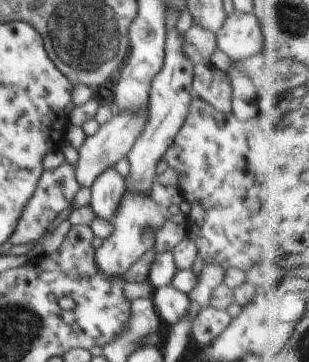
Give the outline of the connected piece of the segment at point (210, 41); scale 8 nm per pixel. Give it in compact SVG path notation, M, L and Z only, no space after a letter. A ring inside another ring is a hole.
M192 25L182 38L182 52L194 64L209 63L214 50L217 49L216 37L212 32Z

